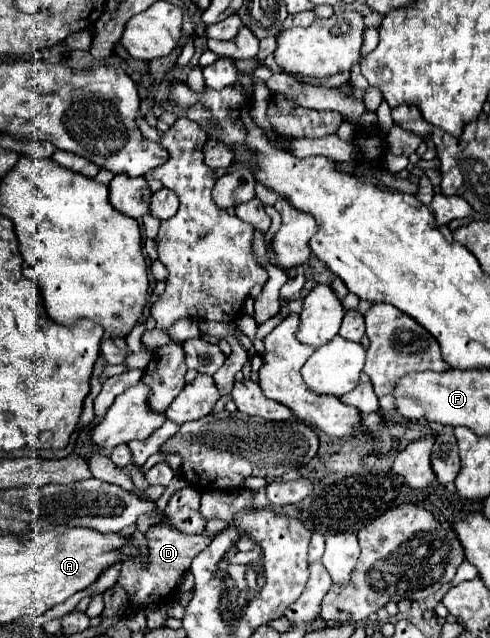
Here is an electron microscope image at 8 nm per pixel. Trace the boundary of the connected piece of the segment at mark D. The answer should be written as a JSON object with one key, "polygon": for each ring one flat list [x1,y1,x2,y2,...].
{"polygon":[[159,524,150,527,145,534,148,543,148,556,142,562,140,558,126,560,122,564,122,572,118,582,126,588,130,594,130,602,134,604,144,604,148,598,166,598,174,592,178,578,190,568,192,558,200,554,208,546,208,536,204,534,182,534,180,530,172,528,168,524]]}

